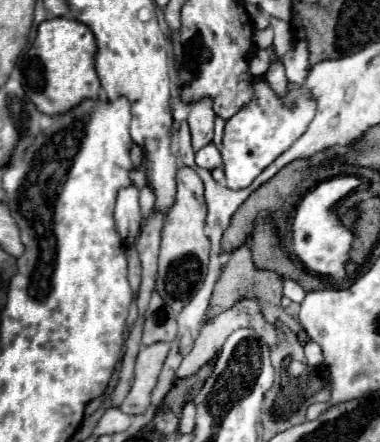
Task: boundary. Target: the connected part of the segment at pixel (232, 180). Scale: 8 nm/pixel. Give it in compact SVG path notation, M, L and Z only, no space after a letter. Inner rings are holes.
M256 79L252 87L254 99L226 121L220 147L224 171L216 168L211 172L212 177L219 183L224 182L226 173L226 187L230 189L248 187L276 157L288 151L294 141L304 135L316 113L316 101L304 85L288 81L288 91L284 97L278 97L264 79Z

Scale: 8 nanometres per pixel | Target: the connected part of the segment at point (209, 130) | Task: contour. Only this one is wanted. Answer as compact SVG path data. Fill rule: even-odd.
M198 99L196 103L190 105L190 115L188 115L188 123L190 123L190 131L192 131L192 147L194 151L202 149L204 145L212 143L212 135L214 135L214 109L212 109L212 99Z

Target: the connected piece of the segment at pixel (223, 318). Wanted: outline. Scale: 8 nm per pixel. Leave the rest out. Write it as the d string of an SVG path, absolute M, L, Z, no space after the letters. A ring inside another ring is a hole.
M242 299L242 301L238 301L232 309L228 309L228 311L224 311L224 313L220 313L218 317L214 317L212 321L208 321L208 323L202 327L200 337L196 339L196 343L194 343L192 351L186 355L186 359L182 361L182 365L178 367L176 377L178 377L178 379L184 379L184 377L194 375L202 365L206 365L206 363L208 363L208 361L210 361L210 359L212 359L212 357L222 349L222 343L226 341L226 337L228 337L232 331L242 329L242 327L250 327L250 329L254 329L260 337L264 337L264 341L266 341L270 347L274 347L274 345L278 343L276 327L264 321L264 317L262 317L262 313L260 313L260 307L258 307L258 303L256 303L256 301L252 301L252 299Z

